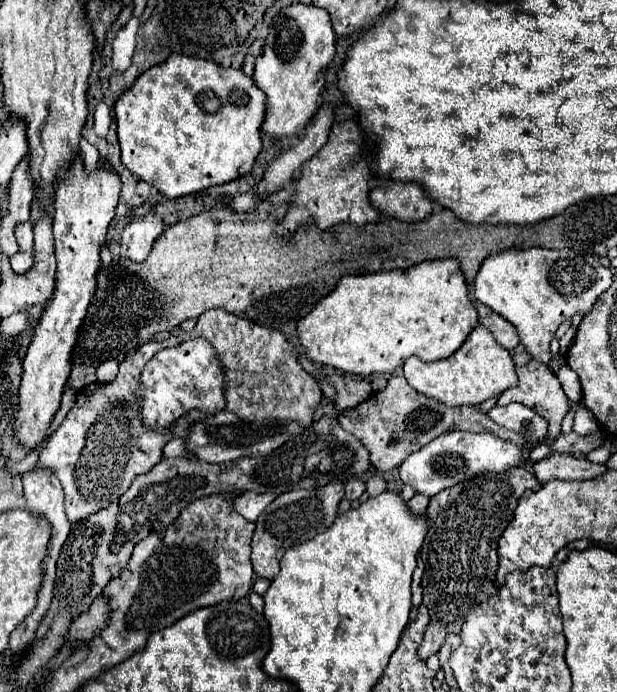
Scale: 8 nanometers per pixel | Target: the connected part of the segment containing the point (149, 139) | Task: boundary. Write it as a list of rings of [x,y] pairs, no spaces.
[[[171,54],[165,62],[145,70],[115,102],[123,166],[137,178],[155,186],[167,198],[187,196],[247,174],[261,152],[263,118],[265,98],[249,76],[241,70],[223,68],[211,60],[189,58],[183,54]]]

